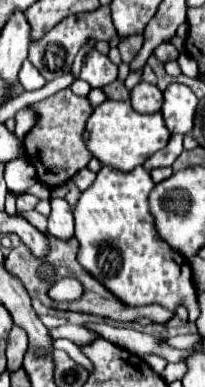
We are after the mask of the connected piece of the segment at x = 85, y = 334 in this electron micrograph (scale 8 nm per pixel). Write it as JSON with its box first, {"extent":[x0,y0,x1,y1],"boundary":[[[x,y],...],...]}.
{"extent":[50,323,98,345],"boundary":[[[66,323],[66,325],[60,325],[60,327],[50,329],[50,337],[52,337],[52,339],[68,337],[68,339],[72,339],[76,345],[82,345],[82,343],[88,343],[88,341],[96,339],[98,335],[94,335],[92,331],[88,331],[88,329],[82,327],[82,325],[70,325],[70,323]]]}

